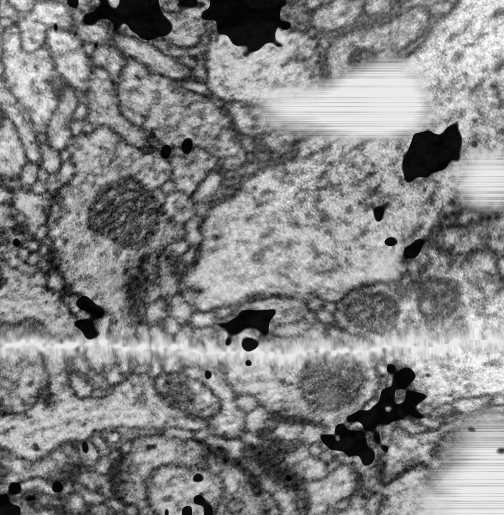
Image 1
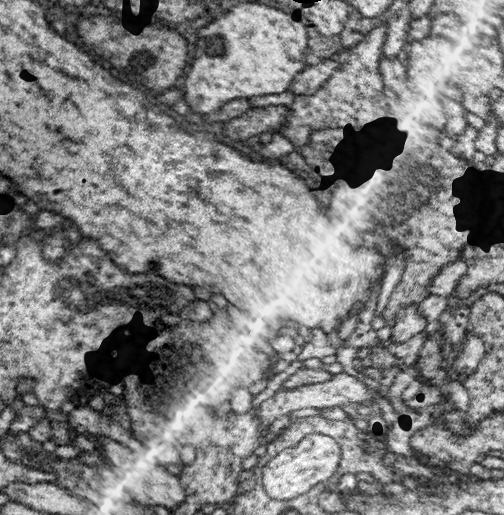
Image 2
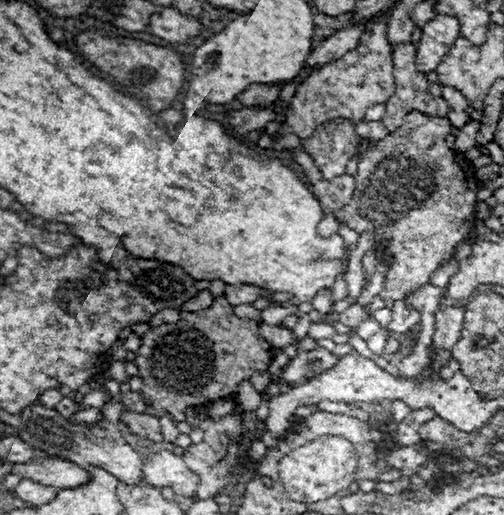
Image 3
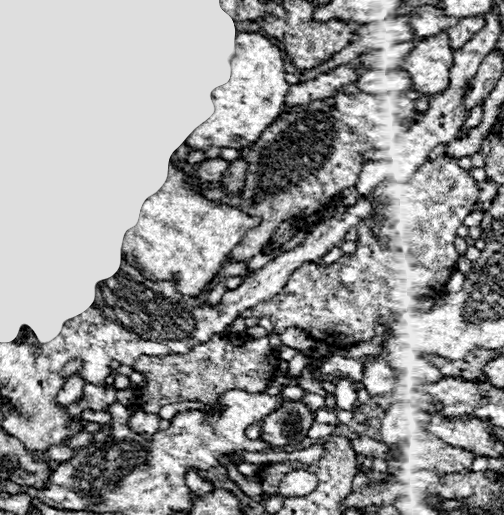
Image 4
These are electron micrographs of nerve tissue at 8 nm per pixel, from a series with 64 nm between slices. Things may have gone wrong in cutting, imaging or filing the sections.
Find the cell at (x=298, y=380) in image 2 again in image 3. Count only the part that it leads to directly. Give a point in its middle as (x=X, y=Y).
(x=306, y=365)

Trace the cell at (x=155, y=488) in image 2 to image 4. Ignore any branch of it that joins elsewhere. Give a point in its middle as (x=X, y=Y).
(x=212, y=513)

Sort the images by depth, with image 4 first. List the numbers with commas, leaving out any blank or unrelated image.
4, 1, 3, 2

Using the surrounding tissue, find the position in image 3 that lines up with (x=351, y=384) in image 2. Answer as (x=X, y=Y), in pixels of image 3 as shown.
(x=360, y=369)

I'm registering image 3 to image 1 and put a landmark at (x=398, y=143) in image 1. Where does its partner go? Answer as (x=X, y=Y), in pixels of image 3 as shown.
(x=110, y=162)

